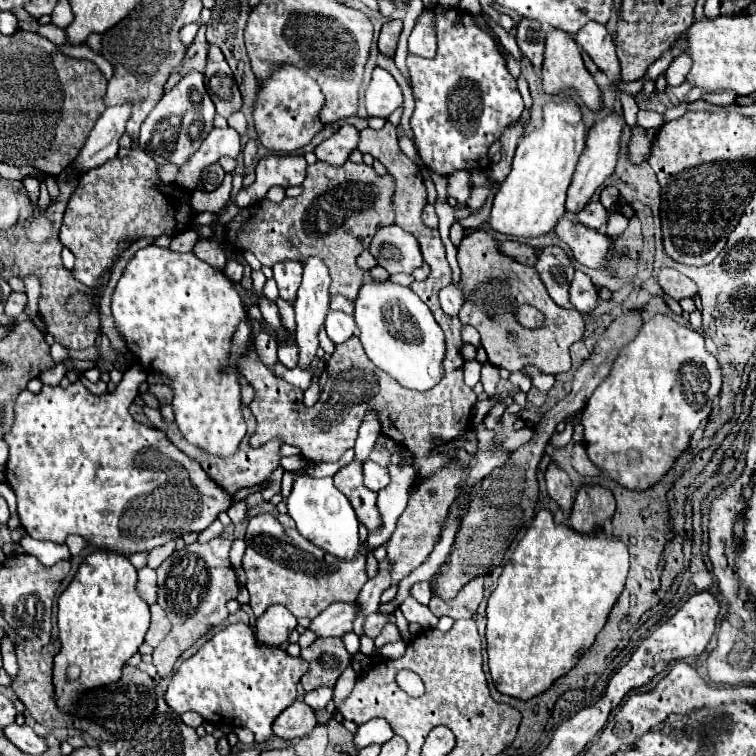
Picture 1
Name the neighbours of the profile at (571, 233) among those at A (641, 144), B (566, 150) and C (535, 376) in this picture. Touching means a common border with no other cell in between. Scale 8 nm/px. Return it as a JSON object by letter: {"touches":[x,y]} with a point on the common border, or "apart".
{"A":"apart","B":{"touches":[557,221]},"C":"apart"}

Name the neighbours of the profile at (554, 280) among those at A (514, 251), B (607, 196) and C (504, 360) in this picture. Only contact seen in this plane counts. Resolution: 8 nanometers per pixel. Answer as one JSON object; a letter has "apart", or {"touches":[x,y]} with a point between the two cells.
{"A":{"touches":[536,257]},"B":"apart","C":{"touches":[548,292]}}

